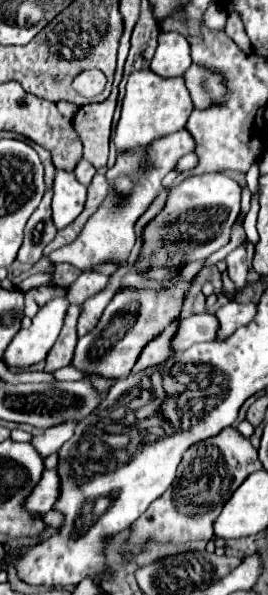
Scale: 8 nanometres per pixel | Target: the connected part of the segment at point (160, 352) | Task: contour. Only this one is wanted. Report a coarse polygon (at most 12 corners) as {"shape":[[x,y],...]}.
{"shape":[[177,324],[145,346],[133,372],[145,370],[169,358],[169,340]]}

